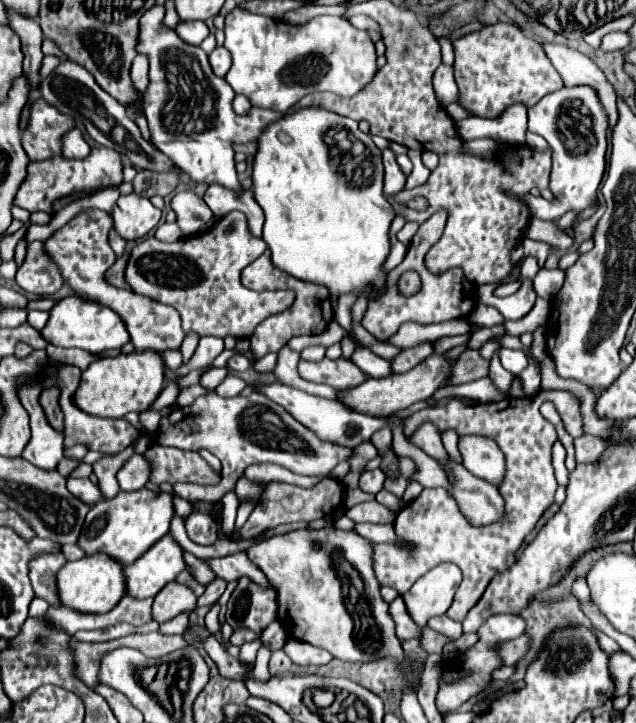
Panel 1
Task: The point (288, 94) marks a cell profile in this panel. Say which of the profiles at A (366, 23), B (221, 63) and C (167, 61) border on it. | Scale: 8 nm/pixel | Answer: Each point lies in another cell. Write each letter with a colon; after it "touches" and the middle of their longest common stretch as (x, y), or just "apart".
A: touches (356, 27)
B: touches (231, 60)
C: touches (268, 109)

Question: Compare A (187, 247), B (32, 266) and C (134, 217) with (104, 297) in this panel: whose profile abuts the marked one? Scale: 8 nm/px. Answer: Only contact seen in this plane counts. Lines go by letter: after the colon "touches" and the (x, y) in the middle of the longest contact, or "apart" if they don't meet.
A: touches (163, 303)
B: touches (53, 262)
C: touches (112, 220)

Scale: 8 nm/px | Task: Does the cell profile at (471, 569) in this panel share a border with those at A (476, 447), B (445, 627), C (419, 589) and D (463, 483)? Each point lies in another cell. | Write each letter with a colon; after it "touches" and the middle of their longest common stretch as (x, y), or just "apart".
A: touches (498, 447)
B: touches (452, 618)
C: touches (434, 567)
D: touches (481, 525)

